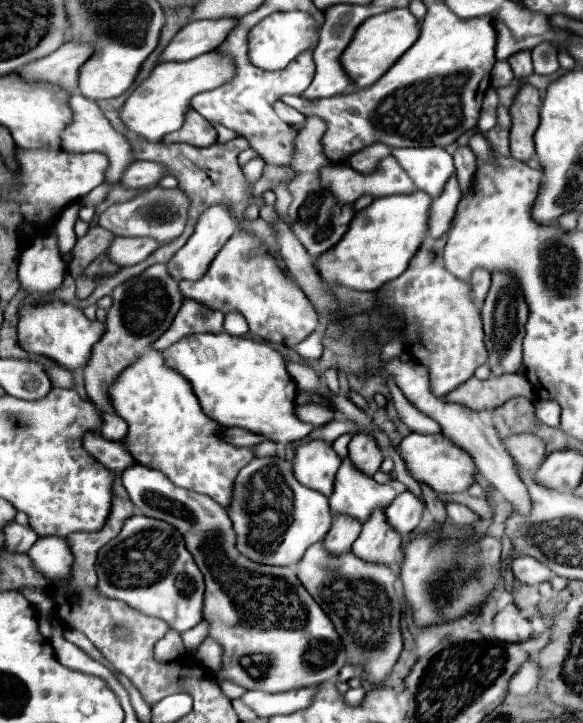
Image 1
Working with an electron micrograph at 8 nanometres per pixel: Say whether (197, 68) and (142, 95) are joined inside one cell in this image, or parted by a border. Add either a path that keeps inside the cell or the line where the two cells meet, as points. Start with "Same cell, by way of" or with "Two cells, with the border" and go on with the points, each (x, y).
Same cell, by way of (173, 73)

